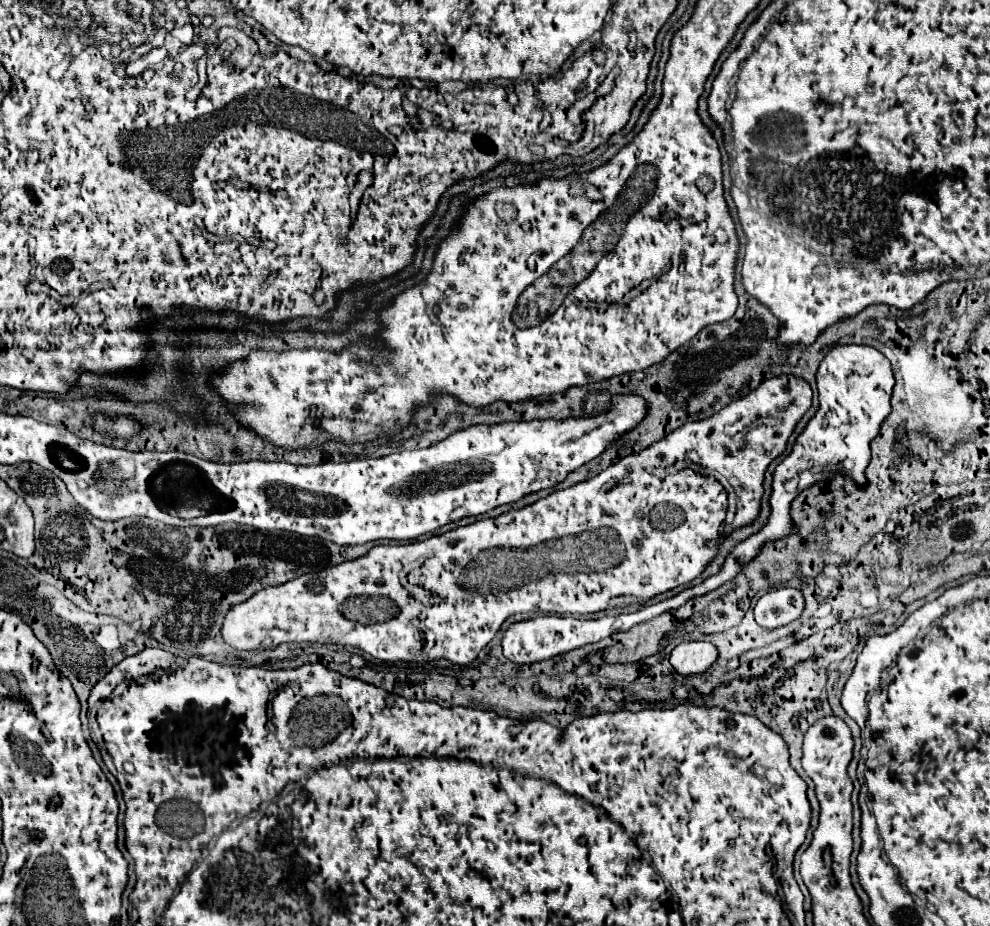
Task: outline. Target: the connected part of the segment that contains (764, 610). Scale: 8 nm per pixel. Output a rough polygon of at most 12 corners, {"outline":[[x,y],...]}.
{"outline":[[798,588],[766,592],[754,606],[756,624],[776,630],[800,618]]}

